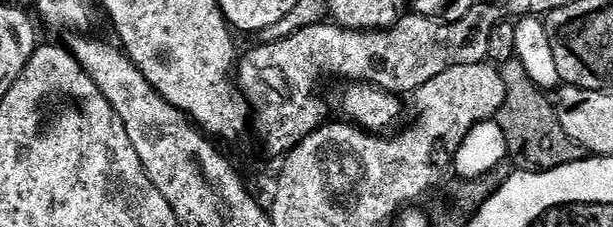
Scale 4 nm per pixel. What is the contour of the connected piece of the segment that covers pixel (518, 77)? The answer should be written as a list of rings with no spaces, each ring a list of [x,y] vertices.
[[[513,58],[501,64],[500,70],[506,86],[506,100],[497,113],[496,122],[502,126],[506,153],[511,160],[514,158],[515,165],[526,171],[557,172],[568,163],[579,163],[581,159],[587,158],[587,151],[572,141],[568,133],[564,133],[551,96],[533,83],[524,65]]]

